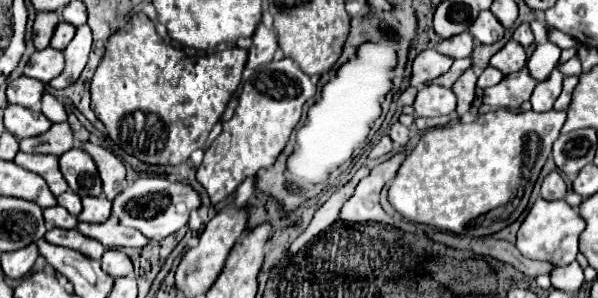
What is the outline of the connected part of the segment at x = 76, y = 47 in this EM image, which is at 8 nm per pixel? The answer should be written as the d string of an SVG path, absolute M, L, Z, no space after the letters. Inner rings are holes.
M82 25L76 29L76 35L70 41L70 45L64 49L66 67L56 79L50 81L52 89L66 89L68 85L72 85L80 77L82 69L86 67L90 47L92 47L92 31L88 25Z

